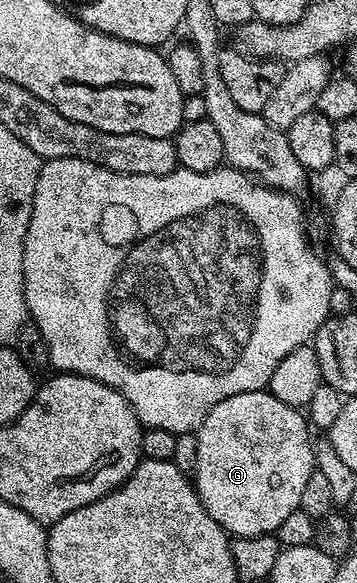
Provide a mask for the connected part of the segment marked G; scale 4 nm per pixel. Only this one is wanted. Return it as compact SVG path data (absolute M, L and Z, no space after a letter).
M270 390L237 393L237 397L225 397L225 401L217 401L217 405L213 405L213 409L209 409L205 421L199 426L197 432L197 465L193 472L193 482L201 505L205 505L205 513L209 513L209 517L213 517L213 521L217 521L217 525L221 525L231 537L253 537L254 535L269 535L278 532L281 521L285 521L285 517L289 517L289 513L299 510L301 492L304 491L309 477L316 470L315 448L311 433L313 434L313 431L304 412L298 407L285 405L285 401L277 401L277 397L273 397Z

